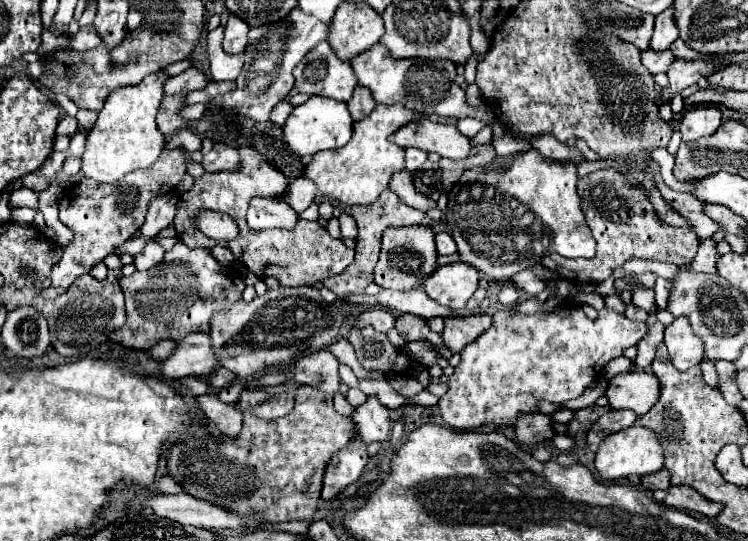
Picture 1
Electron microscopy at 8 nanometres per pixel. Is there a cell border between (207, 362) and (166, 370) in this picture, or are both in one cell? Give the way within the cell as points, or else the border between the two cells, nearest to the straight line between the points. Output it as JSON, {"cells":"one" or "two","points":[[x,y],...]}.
{"cells":"one","points":[[186,356]]}

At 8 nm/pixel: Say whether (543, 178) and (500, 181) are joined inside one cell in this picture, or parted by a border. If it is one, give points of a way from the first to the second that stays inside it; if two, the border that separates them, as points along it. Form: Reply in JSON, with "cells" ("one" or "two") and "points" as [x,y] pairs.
{"cells":"one","points":[[517,174]]}

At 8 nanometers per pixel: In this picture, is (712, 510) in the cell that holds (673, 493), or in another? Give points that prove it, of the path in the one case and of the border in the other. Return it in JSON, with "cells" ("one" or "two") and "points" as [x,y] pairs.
{"cells":"one","points":[[693,504]]}

